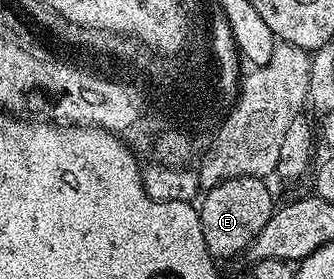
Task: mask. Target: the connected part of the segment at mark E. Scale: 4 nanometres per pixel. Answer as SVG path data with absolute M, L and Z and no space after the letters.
M235 176L204 191L199 202L201 227L203 240L207 240L207 248L213 253L214 259L222 260L221 258L233 258L236 254L244 255L255 236L263 232L263 224L271 220L275 209L269 184L264 178Z

